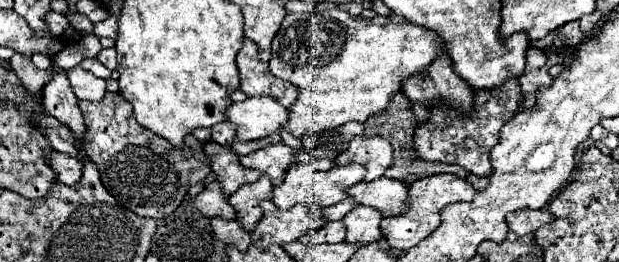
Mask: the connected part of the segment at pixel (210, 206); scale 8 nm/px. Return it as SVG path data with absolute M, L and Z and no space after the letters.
M213 181L209 183L197 197L195 197L195 207L205 215L205 217L223 217L223 219L235 219L237 213L229 205L227 195L223 193L221 183Z

